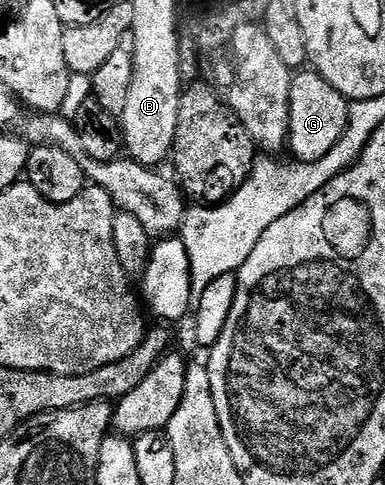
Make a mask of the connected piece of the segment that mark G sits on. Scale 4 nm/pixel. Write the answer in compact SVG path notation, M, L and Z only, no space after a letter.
M312 70L293 72L291 82L291 100L289 106L289 142L288 151L293 151L292 159L298 164L314 164L319 162L335 147L335 142L343 138L343 130L347 130L350 101L345 99L327 78L323 78Z

